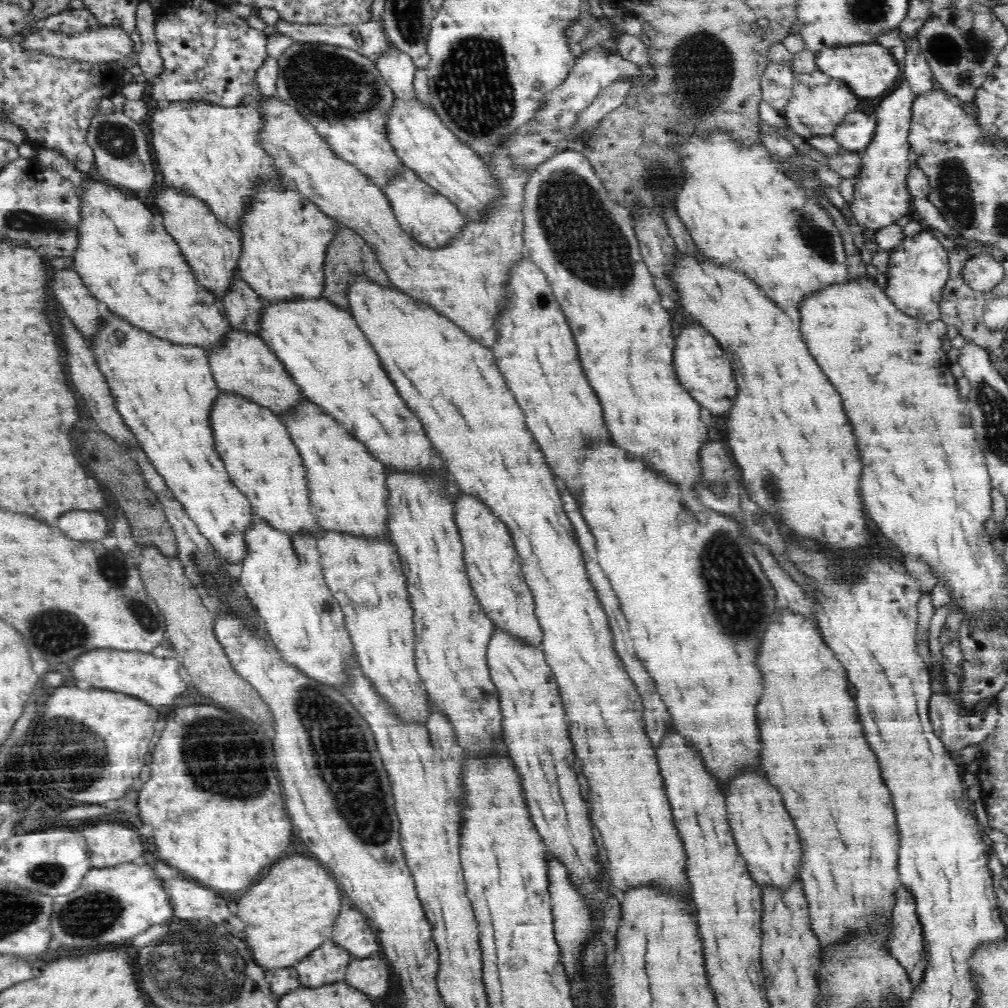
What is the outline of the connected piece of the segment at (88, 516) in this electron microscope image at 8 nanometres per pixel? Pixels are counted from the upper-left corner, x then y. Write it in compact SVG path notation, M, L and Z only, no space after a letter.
M90 510L66 512L56 520L56 524L72 540L98 542L98 540L106 538L110 532L108 518L100 512L90 512Z

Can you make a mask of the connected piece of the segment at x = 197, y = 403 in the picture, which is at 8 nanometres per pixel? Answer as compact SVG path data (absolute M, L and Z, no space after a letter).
M120 320L108 322L102 338L96 342L96 358L100 368L106 372L112 393L118 397L118 410L134 435L138 446L147 454L157 472L164 478L170 490L186 509L189 517L196 523L199 531L212 543L220 558L227 564L244 564L250 556L248 532L256 522L251 502L232 482L224 461L216 448L212 428L212 408L222 393L212 367L210 355L204 347L174 348L152 336L142 336L134 332L128 324Z

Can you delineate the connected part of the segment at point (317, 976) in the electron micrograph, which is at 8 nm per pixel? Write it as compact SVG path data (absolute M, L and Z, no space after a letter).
M331 938L326 940L326 944L318 948L318 952L301 960L295 967L300 986L318 988L344 981L351 960L347 952L336 946Z

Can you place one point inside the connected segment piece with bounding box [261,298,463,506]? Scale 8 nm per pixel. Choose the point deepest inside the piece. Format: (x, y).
(332, 360)

